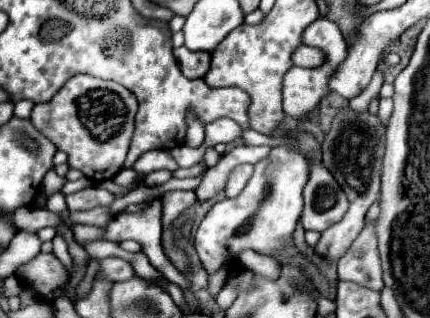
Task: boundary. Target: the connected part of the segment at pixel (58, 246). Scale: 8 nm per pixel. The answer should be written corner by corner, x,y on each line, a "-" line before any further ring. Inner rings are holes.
56,234
52,240
53,243
53,254
61,261
66,268
68,275
73,275
73,263
72,258
68,251
68,245
60,234

